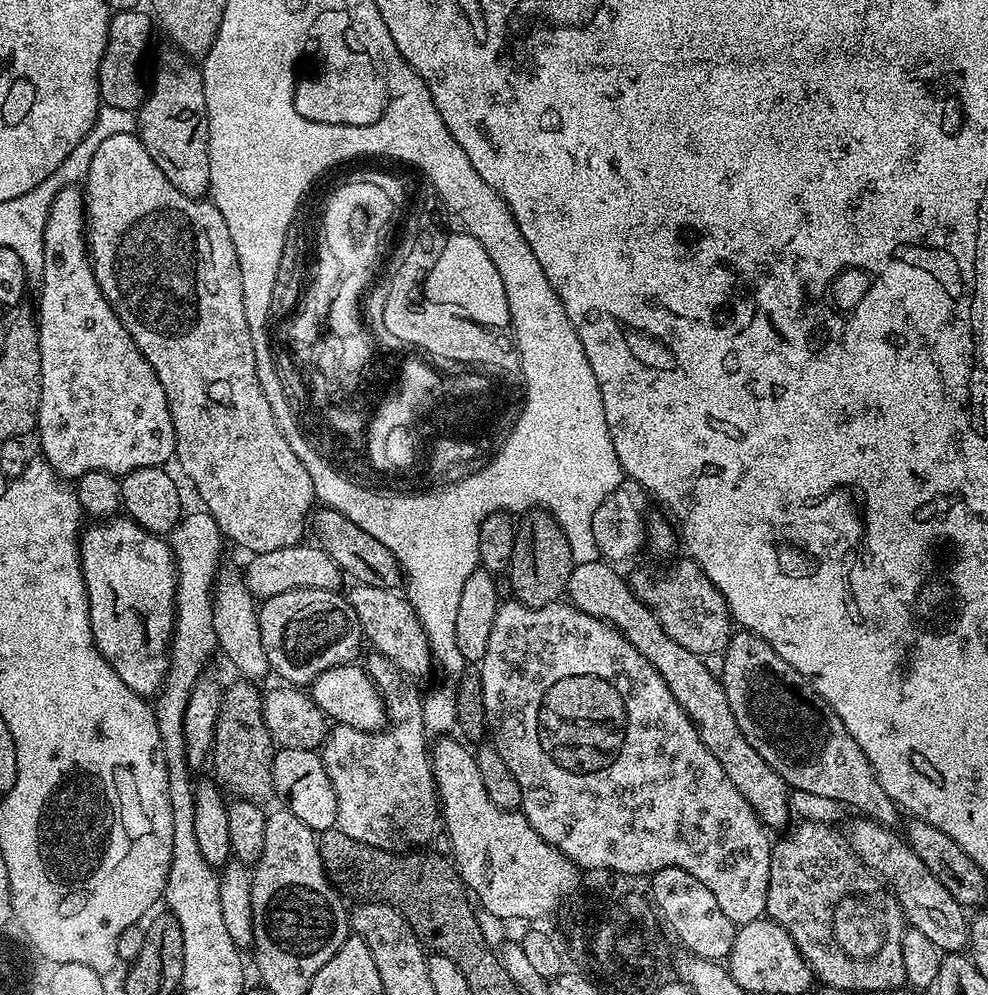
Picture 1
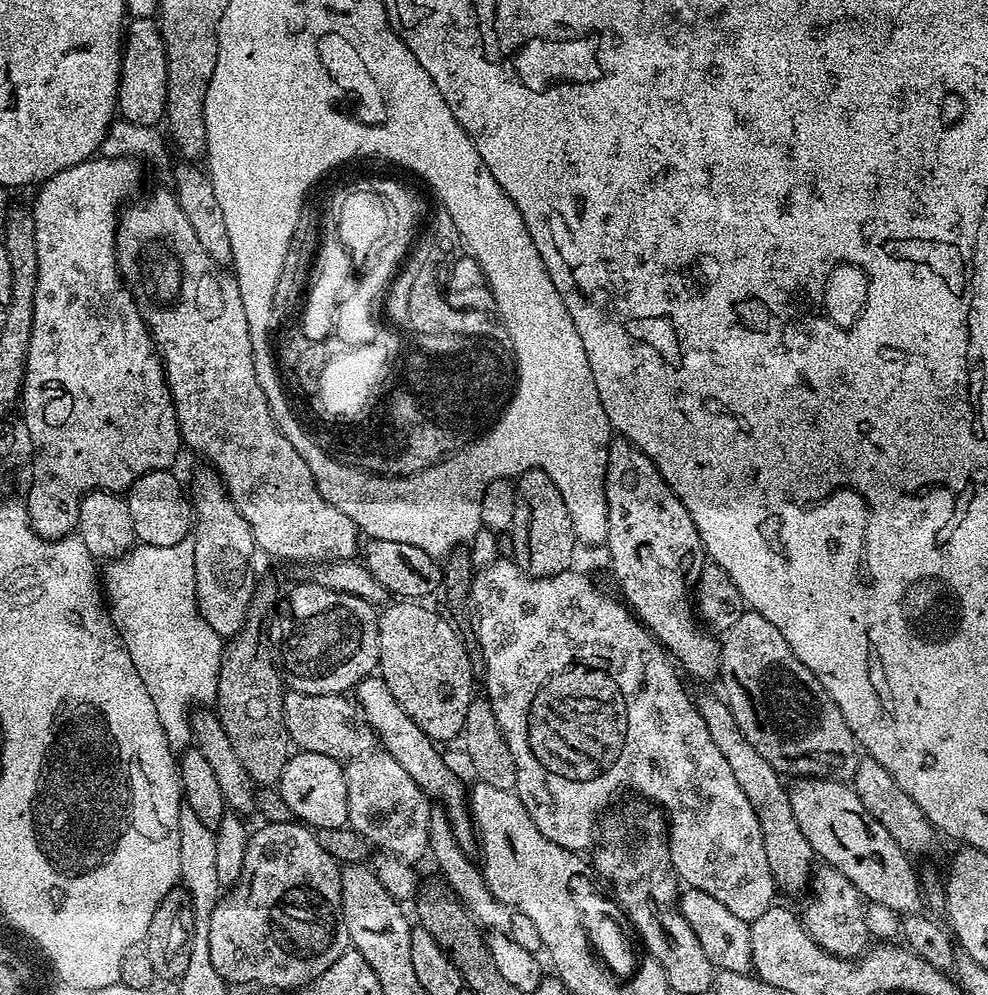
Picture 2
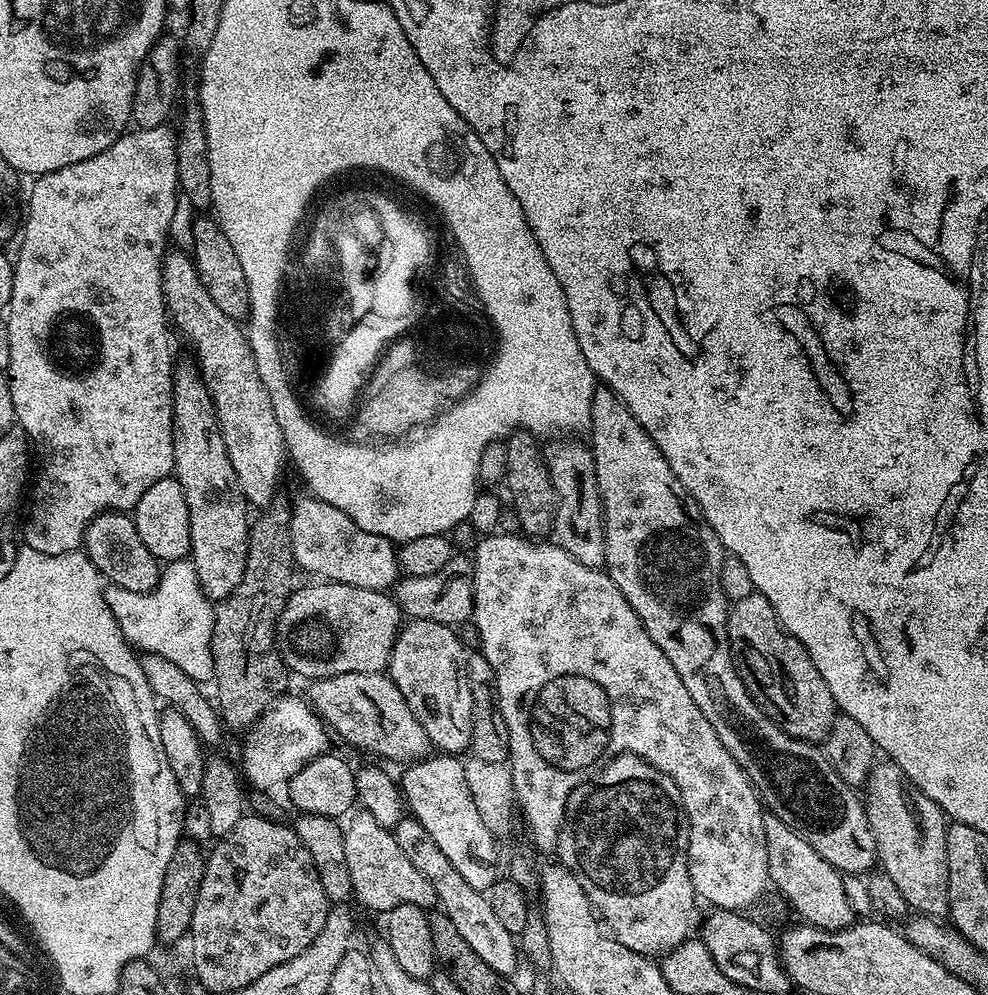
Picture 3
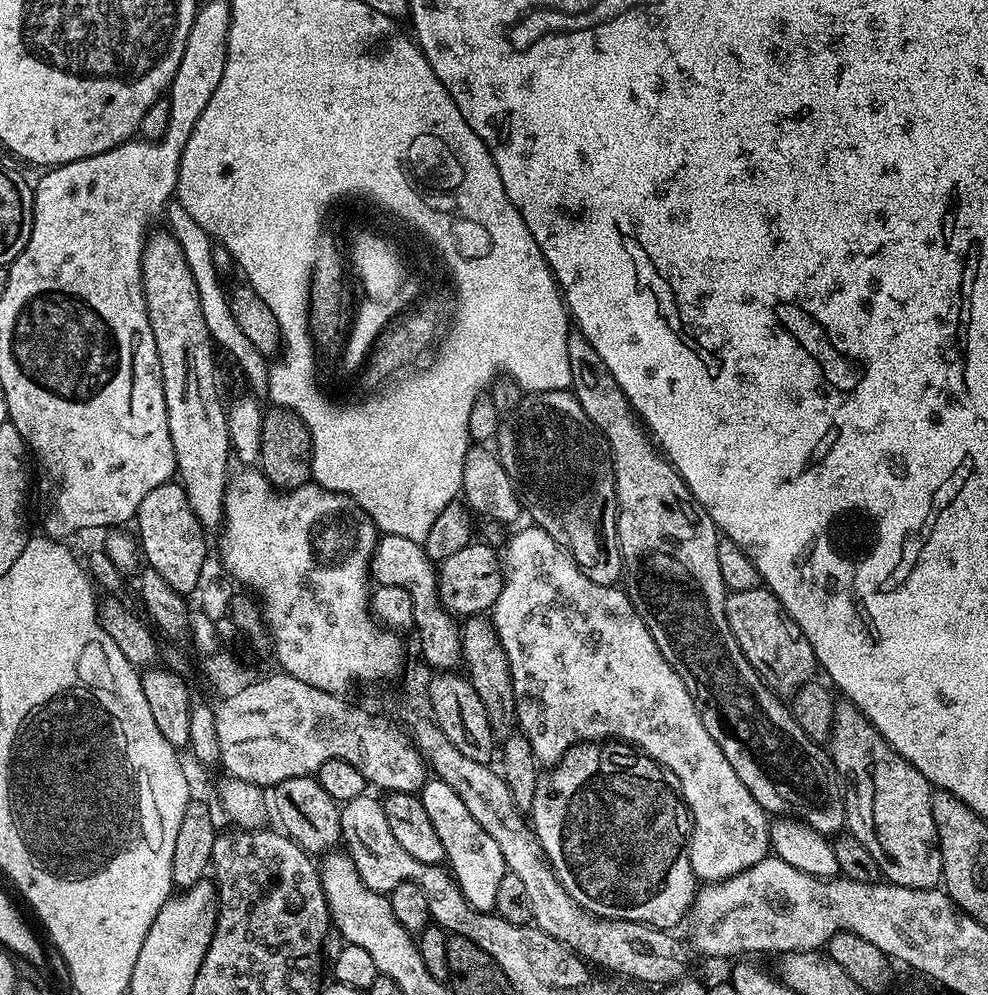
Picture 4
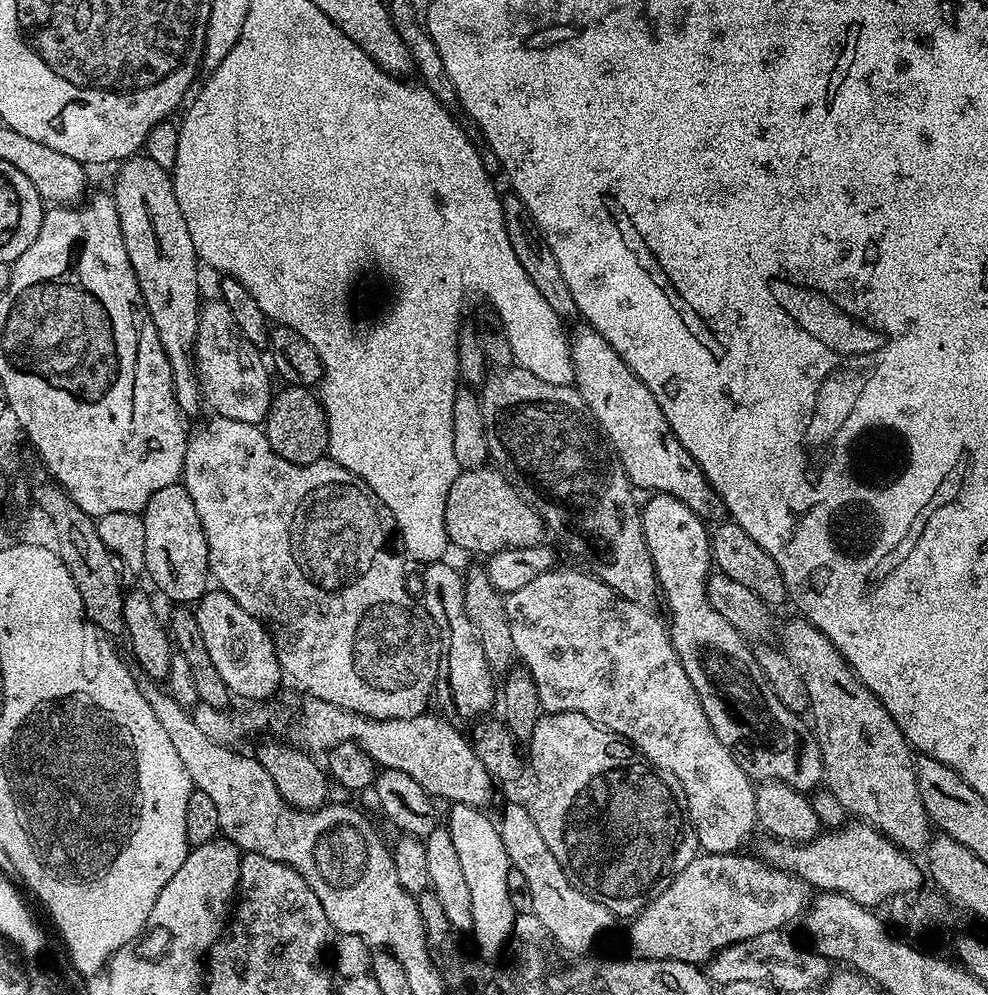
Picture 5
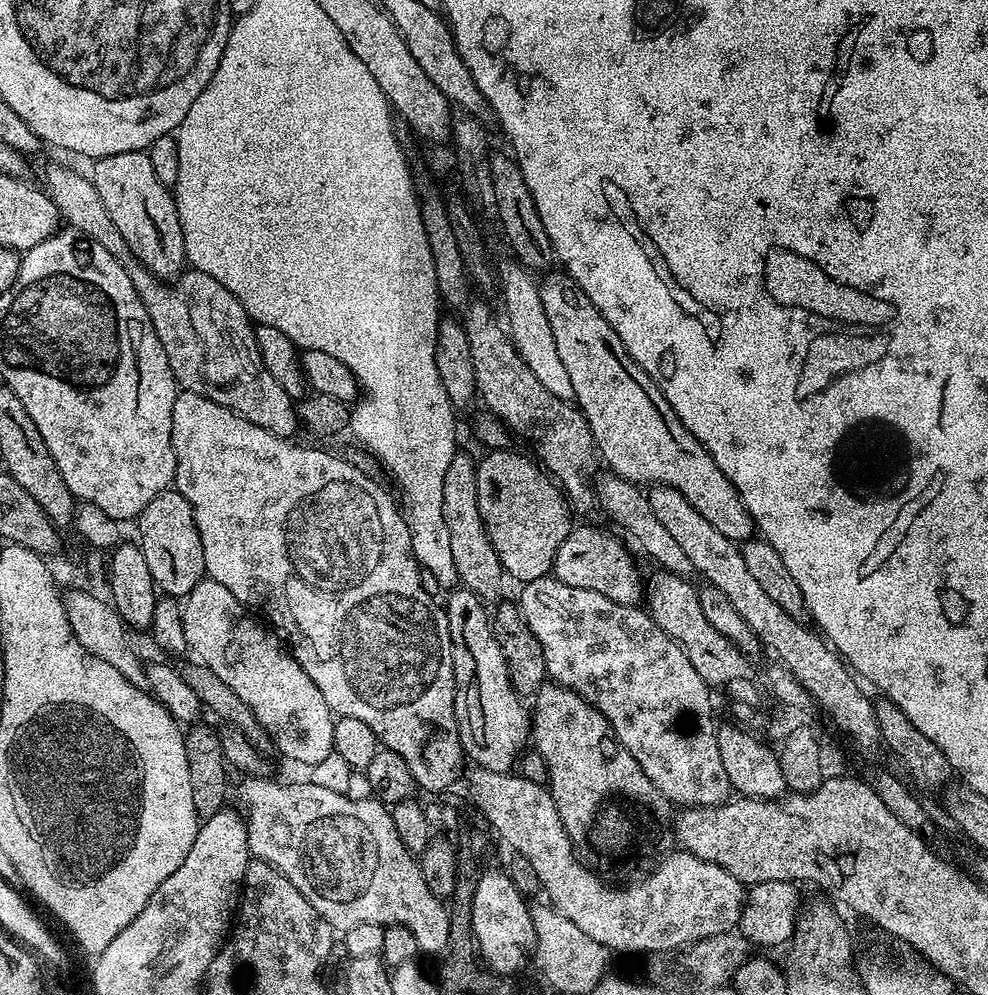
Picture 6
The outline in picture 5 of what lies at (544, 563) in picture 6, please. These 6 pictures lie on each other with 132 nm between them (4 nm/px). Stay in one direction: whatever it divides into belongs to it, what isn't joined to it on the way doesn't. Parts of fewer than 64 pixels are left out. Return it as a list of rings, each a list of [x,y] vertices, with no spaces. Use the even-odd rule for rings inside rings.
[[[495,466],[465,468],[457,474],[446,494],[444,525],[449,545],[464,552],[491,554],[507,548],[535,548],[546,536],[544,519]]]

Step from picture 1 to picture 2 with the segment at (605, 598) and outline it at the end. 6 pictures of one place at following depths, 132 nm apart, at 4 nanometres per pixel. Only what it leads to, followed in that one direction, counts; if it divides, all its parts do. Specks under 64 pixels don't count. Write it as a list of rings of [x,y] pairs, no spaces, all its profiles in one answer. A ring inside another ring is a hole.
[[[704,692],[695,697],[698,714],[702,714],[702,722],[706,722],[706,730],[710,730],[710,738],[714,738],[714,746],[722,750],[722,758],[726,758],[734,778],[738,778],[738,786],[750,798],[750,806],[754,806],[754,814],[758,814],[758,826],[762,830],[762,842],[766,846],[766,862],[770,862],[770,874],[776,880],[776,887],[781,893],[800,892],[809,887],[814,871],[814,853],[810,842],[806,842],[806,834],[798,826],[798,818],[794,818],[794,810],[790,806],[790,798],[781,773],[750,742],[746,742],[746,734],[738,730],[738,722],[734,722],[734,714],[730,714],[730,706],[719,695]]]

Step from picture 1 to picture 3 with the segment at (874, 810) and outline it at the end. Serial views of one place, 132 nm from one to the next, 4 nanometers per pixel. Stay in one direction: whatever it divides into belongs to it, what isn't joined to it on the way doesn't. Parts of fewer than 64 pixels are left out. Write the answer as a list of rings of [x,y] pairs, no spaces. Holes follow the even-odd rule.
[[[753,594],[735,601],[728,610],[728,641],[732,647],[732,655],[740,669],[740,676],[750,695],[756,699],[756,705],[769,716],[786,734],[809,744],[819,745],[827,740],[828,731],[836,721],[838,709],[830,694],[830,686],[822,682],[822,674],[814,666],[810,654],[798,642],[798,638],[789,636],[784,631],[776,611],[772,609],[767,598]]]

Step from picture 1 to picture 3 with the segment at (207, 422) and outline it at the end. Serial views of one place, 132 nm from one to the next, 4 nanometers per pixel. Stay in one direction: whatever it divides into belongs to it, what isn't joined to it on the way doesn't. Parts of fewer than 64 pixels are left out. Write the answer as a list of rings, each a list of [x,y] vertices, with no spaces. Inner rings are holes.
[[[169,251],[165,255],[162,265],[162,286],[164,303],[171,323],[175,327],[177,324],[184,331],[189,346],[196,351],[194,363],[200,369],[200,377],[204,380],[214,402],[222,438],[226,442],[226,454],[230,454],[230,466],[234,466],[234,474],[238,478],[238,486],[244,491],[244,499],[253,505],[267,505],[277,495],[275,492],[280,484],[280,475],[284,472],[284,460],[286,464],[286,449],[284,435],[278,426],[278,418],[274,418],[270,394],[266,394],[266,386],[262,386],[262,378],[258,378],[258,366],[254,366],[254,354],[250,350],[248,333],[237,321],[222,314],[222,310],[218,310],[218,305],[214,303],[214,298],[206,294],[206,286],[202,286],[202,278],[198,278],[196,265],[187,251]],[[304,494],[300,501],[291,505],[291,520],[288,529],[292,535],[292,558],[297,569],[305,568],[313,572],[313,577],[333,584],[362,586],[366,590],[385,591],[390,582],[398,576],[398,548],[385,536],[370,534],[362,530],[342,510],[330,506],[324,500],[318,500],[311,494]]]

